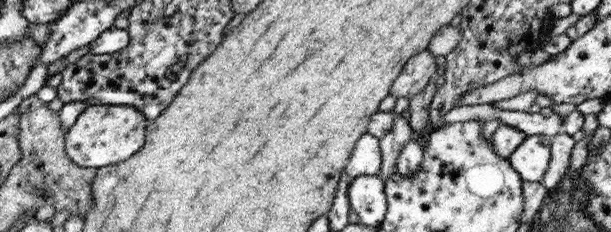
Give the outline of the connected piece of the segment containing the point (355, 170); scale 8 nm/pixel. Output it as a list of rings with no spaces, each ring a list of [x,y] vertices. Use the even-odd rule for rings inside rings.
[[[367,132],[354,146],[350,164],[346,168],[348,178],[377,175],[382,161],[379,138]]]

